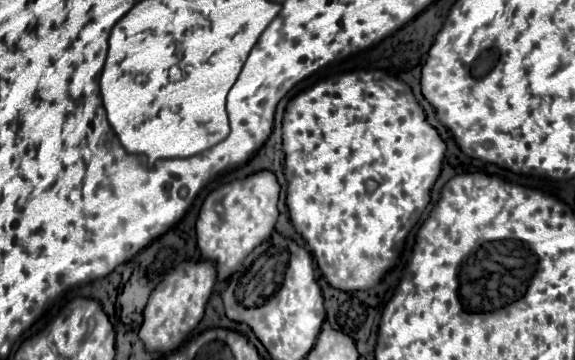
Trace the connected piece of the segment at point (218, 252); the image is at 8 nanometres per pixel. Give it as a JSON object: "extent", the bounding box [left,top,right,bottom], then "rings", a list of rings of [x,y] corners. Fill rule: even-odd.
{"extent":[196,171,280,279],"rings":[[[258,171],[210,191],[210,195],[204,199],[196,221],[198,249],[204,259],[212,259],[216,263],[220,279],[230,277],[240,267],[244,257],[272,235],[278,219],[278,195],[280,185],[276,175],[272,171]]]}

